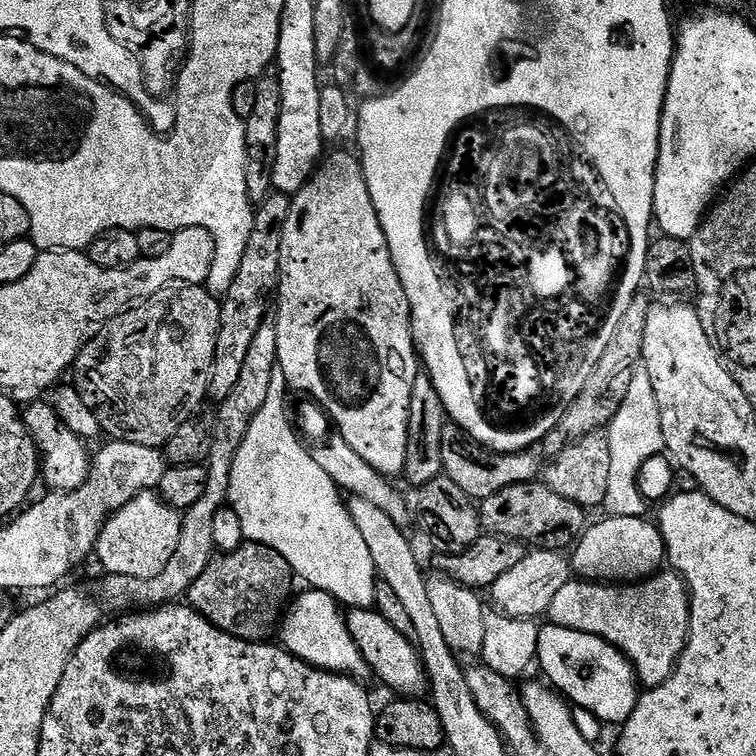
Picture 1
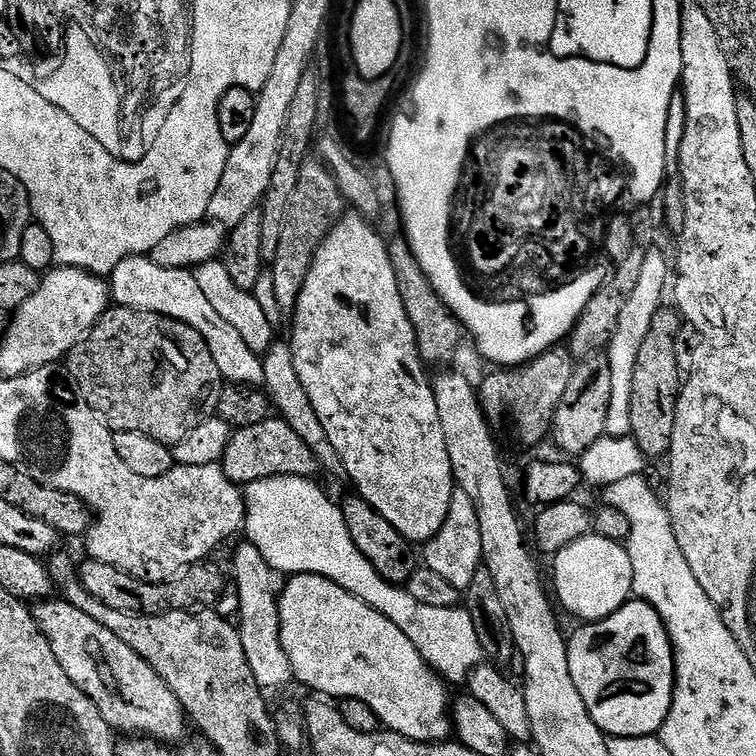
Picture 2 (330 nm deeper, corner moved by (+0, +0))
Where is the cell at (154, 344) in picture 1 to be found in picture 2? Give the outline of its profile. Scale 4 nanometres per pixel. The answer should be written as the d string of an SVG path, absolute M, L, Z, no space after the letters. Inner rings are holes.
M119 306L109 307L84 340L72 348L66 357L67 364L67 375L74 384L76 379L75 387L80 395L103 416L104 423L113 433L134 430L169 446L184 440L190 430L202 426L202 422L208 417L217 415L220 392L226 383L198 331L162 314L139 312Z

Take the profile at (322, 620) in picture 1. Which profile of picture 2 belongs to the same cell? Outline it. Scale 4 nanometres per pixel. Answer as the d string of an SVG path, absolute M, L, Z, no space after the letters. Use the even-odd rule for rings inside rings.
M302 572L293 575L289 580L292 581L285 588L282 588L278 596L280 602L280 633L282 634L282 650L286 650L286 658L290 658L292 674L297 681L301 680L306 687L313 688L316 691L313 693L323 694L328 698L358 698L362 702L366 702L366 706L370 706L370 710L374 710L374 714L378 714L381 725L387 731L400 732L411 740L417 740L423 744L438 744L447 741L453 735L450 695L448 696L447 690L449 691L449 689L446 687L445 681L437 676L435 670L424 661L422 654L418 654L414 642L410 642L410 638L406 638L406 634L402 634L402 630L398 630L398 626L394 626L394 622L390 622L390 618L378 614L378 610L374 610L366 602L362 602L362 598L350 594L345 588L330 582L324 576Z

